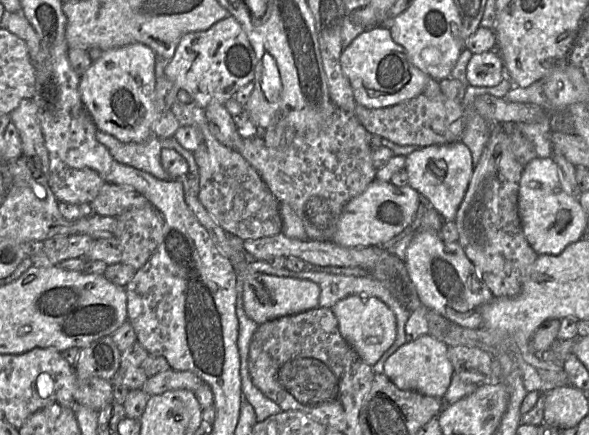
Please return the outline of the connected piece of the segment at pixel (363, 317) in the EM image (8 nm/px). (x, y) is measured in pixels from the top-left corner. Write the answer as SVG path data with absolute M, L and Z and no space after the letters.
M351 295L339 300L332 308L345 341L371 367L394 343L397 335L396 318L391 309L375 297Z

